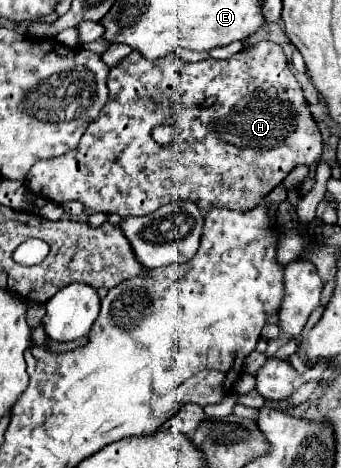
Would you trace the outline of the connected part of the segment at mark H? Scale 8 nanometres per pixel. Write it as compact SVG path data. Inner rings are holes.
M258 42L254 46L244 46L234 58L230 60L200 60L200 62L184 62L178 54L168 54L168 56L162 56L158 60L146 60L140 52L132 52L130 56L124 58L124 62L118 62L114 68L110 68L110 74L108 74L108 90L110 90L110 102L102 108L102 114L88 126L86 134L82 136L80 144L76 150L70 150L70 154L62 154L58 158L52 158L52 160L38 160L32 168L30 168L30 178L26 174L26 186L30 186L30 190L42 198L48 198L56 204L64 204L64 202L70 202L70 200L80 200L84 202L88 214L92 212L104 212L104 214L110 214L110 212L116 212L120 214L122 218L126 216L146 216L146 214L152 214L156 208L160 208L162 204L168 204L168 202L174 202L174 200L190 200L194 202L202 212L208 212L212 208L228 208L228 210L236 210L236 212L248 212L252 210L254 206L258 206L278 184L282 184L282 180L300 164L304 166L312 166L312 164L318 164L322 160L322 134L320 134L320 128L318 124L314 122L312 114L310 114L310 108L306 106L306 98L304 98L304 92L296 80L296 76L292 74L292 70L288 68L288 62L286 62L286 56L282 52L282 48L276 44L276 42ZM208 96L214 96L214 104L208 108L208 110L202 110L200 104L204 102L204 98ZM160 124L172 124L176 126L178 134L174 138L172 144L156 144L150 136L152 128L154 126L160 126Z

